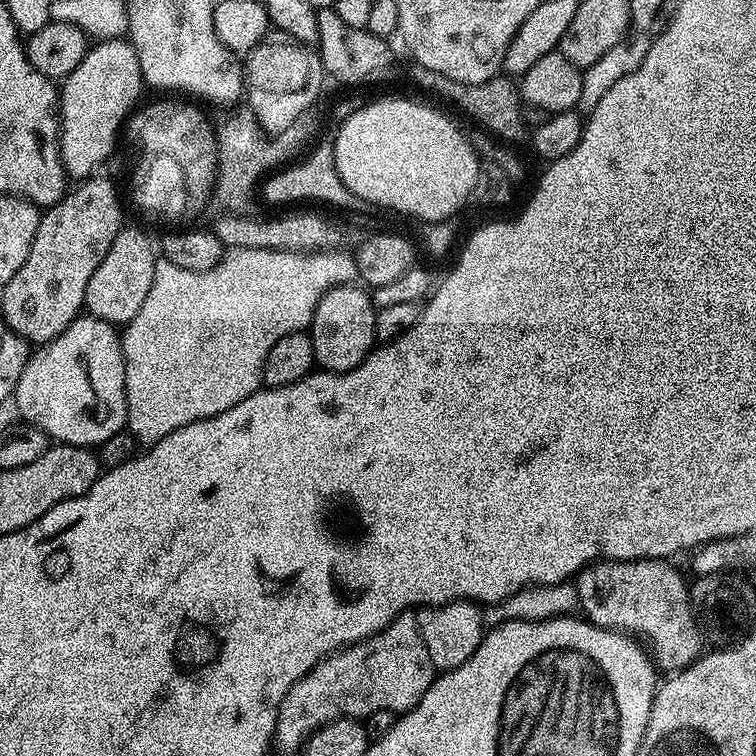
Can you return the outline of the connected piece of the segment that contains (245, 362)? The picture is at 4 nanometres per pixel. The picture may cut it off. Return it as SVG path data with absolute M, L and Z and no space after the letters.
M230 248L225 251L223 258L215 268L210 270L182 270L182 266L174 266L174 262L163 258L157 259L154 270L154 282L150 282L150 294L146 294L146 302L134 314L132 321L122 332L124 346L124 365L126 366L126 402L128 403L127 431L135 437L141 445L157 444L166 434L174 434L182 426L190 422L205 420L211 416L222 414L238 402L250 398L260 391L264 379L264 363L266 354L274 347L278 338L286 338L286 334L303 332L311 325L312 315L318 302L331 288L343 284L351 284L357 279L356 258L351 251L329 250L326 252L283 252L282 250L246 250L245 248Z

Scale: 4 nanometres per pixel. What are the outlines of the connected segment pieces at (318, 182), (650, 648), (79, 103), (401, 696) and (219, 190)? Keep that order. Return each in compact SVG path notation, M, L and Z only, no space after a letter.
M331 131L324 132L320 136L320 141L313 146L312 153L308 157L305 155L287 166L273 171L262 184L262 196L264 192L265 202L296 206L299 205L296 204L299 200L321 200L324 204L333 204L334 207L345 208L348 212L372 212L374 205L358 198L358 194L351 192L346 186L346 182L342 182L334 162L335 145L333 133Z
M667 559L601 560L583 568L575 577L574 583L580 599L579 609L591 624L608 628L611 632L625 633L643 642L657 669L664 674L675 674L700 659L702 632L692 606L689 581L684 581L683 574L668 564L671 563Z
M127 39L102 40L89 47L79 66L64 77L58 92L60 161L69 177L88 178L99 169L96 167L111 154L116 135L132 116L144 87L138 54Z
M399 612L378 634L319 660L286 694L276 720L275 747L299 753L306 741L332 720L363 718L374 710L409 712L430 690L438 669L426 654L426 642L418 630L416 612Z
M247 106L225 112L228 113L221 118L220 124L218 120L215 125L217 170L214 204L217 204L219 211L224 214L248 214L253 211L252 195L255 192L257 195L261 181L273 170L287 165L293 158L301 155L304 132L300 126L293 126L285 132L269 134L264 131L256 115Z

